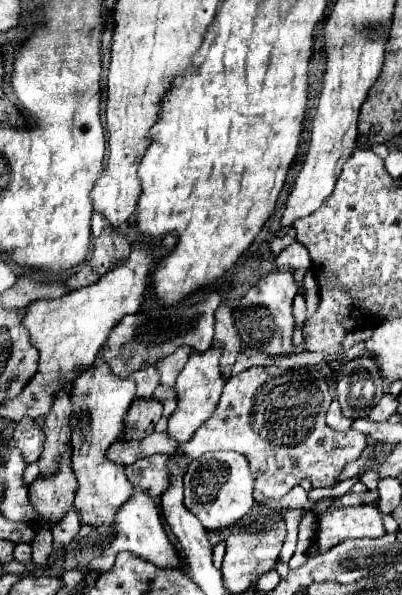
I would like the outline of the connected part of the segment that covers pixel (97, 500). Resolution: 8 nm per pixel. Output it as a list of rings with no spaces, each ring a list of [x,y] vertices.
[[[97,356],[97,366],[83,370],[79,378],[73,382],[73,416],[71,416],[71,468],[77,478],[77,494],[75,494],[75,510],[79,514],[81,524],[95,526],[101,536],[113,534],[115,514],[119,508],[133,496],[133,486],[125,476],[125,466],[113,464],[105,458],[107,448],[123,438],[123,418],[135,398],[135,384],[129,378],[113,376],[109,366]]]

